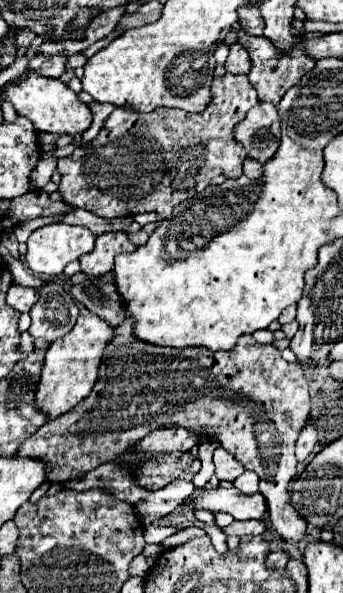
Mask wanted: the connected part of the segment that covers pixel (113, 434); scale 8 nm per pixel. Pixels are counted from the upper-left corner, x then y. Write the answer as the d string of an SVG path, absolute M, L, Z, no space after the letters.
M126 319L114 329L114 339L104 349L98 381L92 393L72 411L44 423L36 435L30 435L22 443L18 455L42 459L46 463L48 481L64 483L86 475L106 461L116 459L122 451L126 451L126 447L132 447L138 439L156 429L184 427L186 431L198 433L206 439L218 439L220 445L248 471L258 473L260 493L268 503L268 523L282 541L292 545L300 543L306 535L306 523L300 519L300 515L296 515L296 511L292 511L288 503L288 483L294 479L298 463L294 455L294 443L310 415L308 379L300 363L284 361L274 345L260 345L250 333L244 333L234 349L212 353L206 347L176 349L144 343L134 337L132 323L132 319Z

